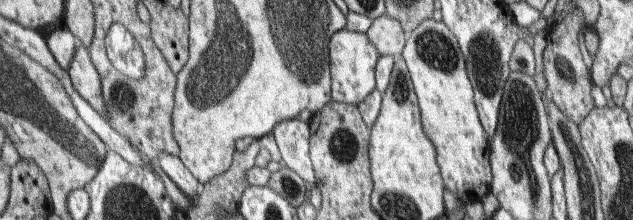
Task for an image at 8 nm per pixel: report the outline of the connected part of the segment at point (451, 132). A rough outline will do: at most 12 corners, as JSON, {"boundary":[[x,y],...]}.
{"boundary":[[429,17],[401,56],[446,193],[490,193],[490,143],[456,36]]}

